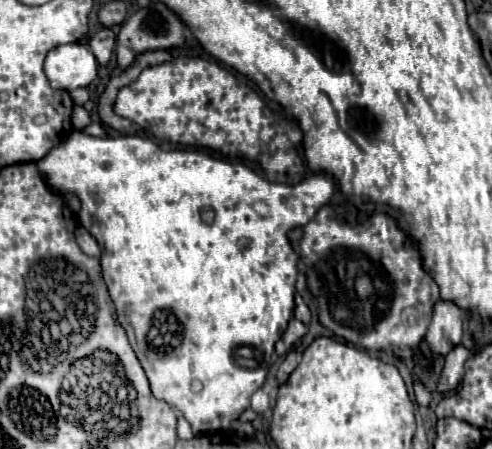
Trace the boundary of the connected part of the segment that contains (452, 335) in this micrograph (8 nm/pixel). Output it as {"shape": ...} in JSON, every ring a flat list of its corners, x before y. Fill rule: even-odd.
{"shape":[[448,301,434,305,434,317,426,333,432,355,446,357,458,343,462,343,462,309]]}

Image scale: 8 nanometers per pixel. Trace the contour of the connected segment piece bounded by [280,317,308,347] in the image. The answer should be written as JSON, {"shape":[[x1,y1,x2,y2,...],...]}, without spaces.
{"shape":[[290,319,290,323,288,323,288,329,284,331,284,335,282,335,282,343,286,345,286,347,292,347,296,341,300,341,302,337,304,337,304,333,308,331,308,327,304,325,304,323,300,323,298,319]]}

